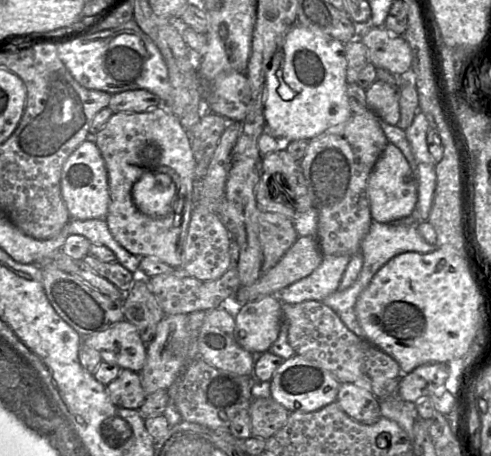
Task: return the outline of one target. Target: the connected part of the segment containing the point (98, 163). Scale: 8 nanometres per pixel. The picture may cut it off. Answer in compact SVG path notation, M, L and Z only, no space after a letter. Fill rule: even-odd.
M82 142L65 161L60 178L61 195L71 219L104 219L110 203L107 169L94 142Z

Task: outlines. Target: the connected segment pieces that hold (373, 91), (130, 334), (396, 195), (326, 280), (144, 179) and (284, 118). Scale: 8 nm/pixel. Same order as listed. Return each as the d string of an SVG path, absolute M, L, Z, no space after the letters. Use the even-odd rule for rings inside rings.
M376 80L366 91L366 101L381 120L397 125L400 118L399 86L391 86L382 80Z
M123 319L108 329L85 336L82 341L97 350L102 361L139 373L146 363L146 344L137 328Z
M389 143L375 163L367 183L371 218L378 223L390 223L409 217L416 208L418 182L401 150Z
M324 255L310 275L283 288L276 297L282 303L324 300L338 289L350 259L348 255Z
M144 173L132 188L134 204L151 217L166 216L171 210L175 194L175 184L164 173Z
M296 23L284 36L265 76L266 131L282 142L312 138L346 122L352 111L346 94L345 46Z

